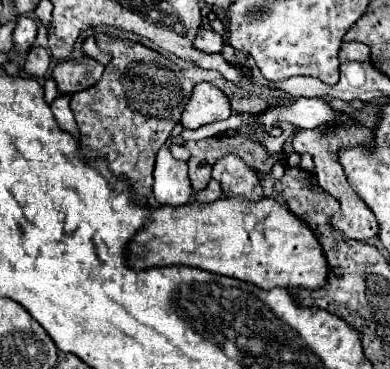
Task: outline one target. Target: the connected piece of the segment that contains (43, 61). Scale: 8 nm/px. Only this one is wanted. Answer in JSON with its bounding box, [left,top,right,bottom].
[23,46,51,78]

